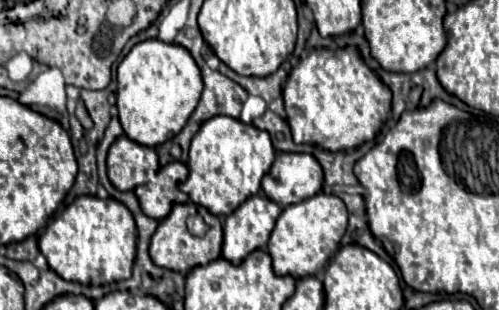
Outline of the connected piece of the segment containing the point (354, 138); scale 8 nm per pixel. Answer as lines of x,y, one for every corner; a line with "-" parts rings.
316,48
292,68
284,86
286,122
296,144
314,144
330,152
358,148
372,140
390,114
392,94
364,64
356,48

